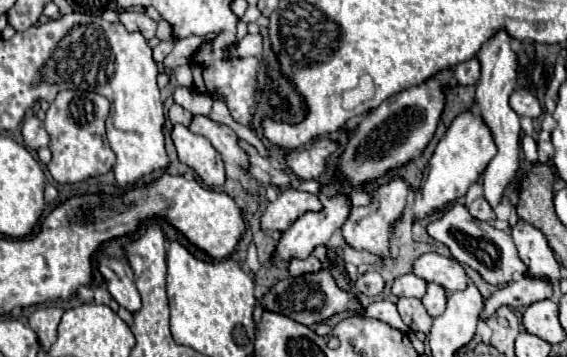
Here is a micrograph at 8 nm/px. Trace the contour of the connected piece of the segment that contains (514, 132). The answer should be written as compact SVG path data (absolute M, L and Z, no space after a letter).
M499 29L477 53L477 59L481 61L481 79L477 83L475 99L477 99L479 111L485 119L485 123L493 131L493 139L495 139L495 145L497 145L497 155L487 165L485 179L483 179L485 199L491 203L491 207L495 207L499 203L505 187L513 181L513 177L517 173L517 167L519 167L521 125L519 125L519 115L509 107L509 95L515 91L515 85L517 85L519 57L511 49L511 41L513 41L513 37L505 29Z

